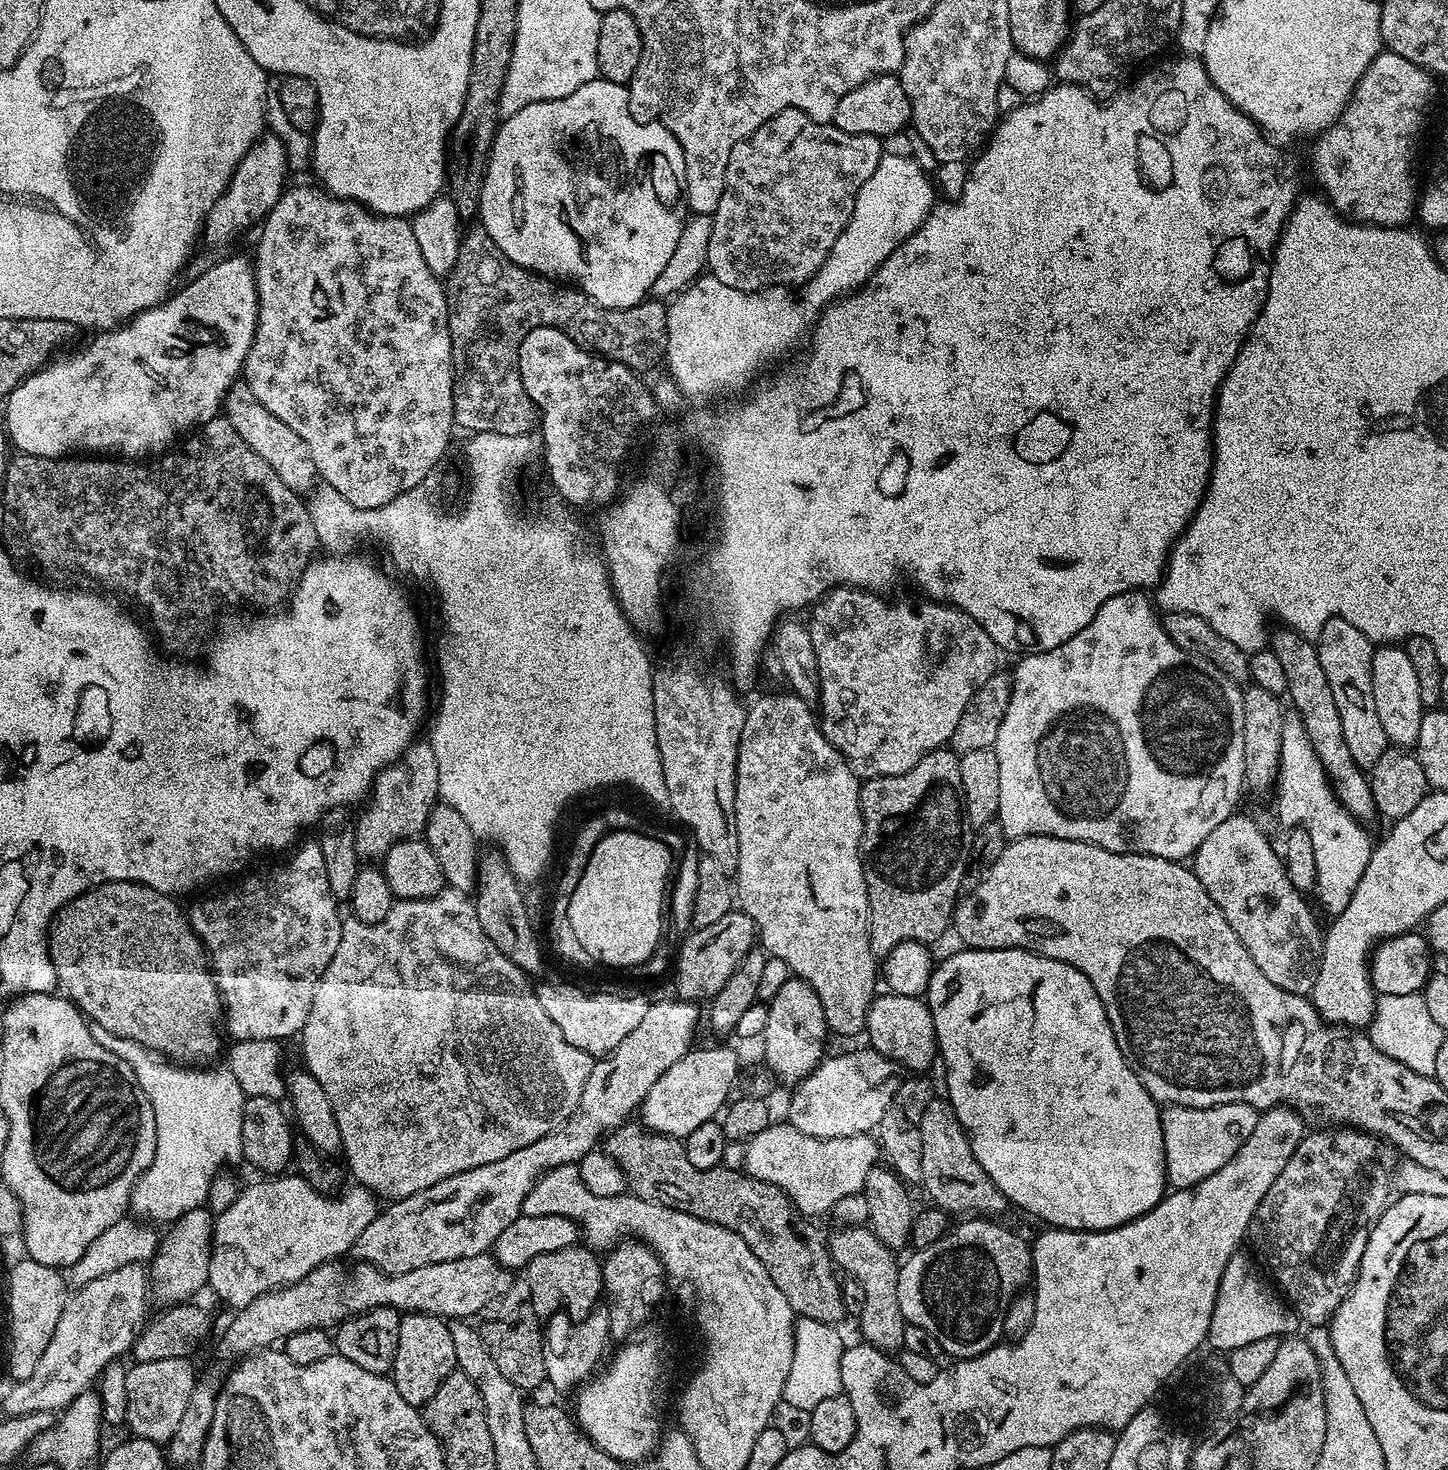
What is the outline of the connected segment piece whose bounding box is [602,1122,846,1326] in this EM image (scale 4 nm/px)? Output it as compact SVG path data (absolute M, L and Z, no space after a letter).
M629 1122L609 1132L602 1144L603 1151L614 1162L620 1164L627 1180L631 1195L640 1196L655 1204L661 1204L674 1210L682 1210L694 1218L702 1218L702 1222L714 1222L742 1238L746 1246L766 1266L770 1278L774 1278L774 1286L782 1290L786 1302L790 1302L792 1311L797 1317L805 1316L823 1324L839 1325L846 1313L842 1302L842 1280L838 1269L828 1253L828 1241L825 1233L815 1228L809 1217L801 1216L800 1211L792 1204L792 1200L778 1186L770 1182L762 1182L749 1176L743 1170L721 1166L710 1170L697 1170L688 1159L683 1139L675 1136L663 1136L661 1132L649 1132L640 1122Z

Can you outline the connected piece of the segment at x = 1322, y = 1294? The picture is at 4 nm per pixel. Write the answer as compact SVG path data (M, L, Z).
M1328 1126L1323 1130L1312 1130L1305 1135L1299 1146L1296 1147L1296 1153L1290 1158L1290 1162L1286 1162L1286 1166L1282 1170L1282 1174L1278 1174L1278 1178L1274 1178L1274 1186L1270 1186L1270 1190L1266 1190L1266 1198L1262 1198L1262 1202L1258 1202L1258 1210L1254 1210L1254 1218L1248 1227L1247 1239L1252 1240L1251 1251L1262 1261L1263 1267L1272 1271L1271 1279L1282 1289L1283 1295L1286 1297L1287 1303L1301 1318L1301 1321L1308 1326L1324 1326L1332 1319L1332 1315L1338 1310L1338 1306L1345 1298L1348 1297L1348 1289L1356 1280L1356 1271L1360 1268L1362 1262L1362 1254L1366 1250L1366 1242L1372 1233L1372 1227L1378 1222L1378 1218L1382 1218L1382 1214L1388 1209L1388 1205L1394 1199L1394 1184L1384 1173L1384 1168L1376 1160L1370 1157L1376 1152L1377 1137L1368 1135L1367 1132L1360 1131L1359 1128L1349 1128L1347 1126Z

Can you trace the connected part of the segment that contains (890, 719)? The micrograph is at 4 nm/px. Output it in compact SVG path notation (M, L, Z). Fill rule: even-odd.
M832 588L824 593L824 597L817 600L810 609L807 617L810 642L814 642L814 658L816 659L817 678L820 679L819 711L824 711L824 720L819 721L821 732L825 738L844 755L844 762L864 780L873 780L879 776L901 776L915 766L928 752L935 752L937 748L945 747L951 741L954 730L958 726L958 718L966 710L970 698L978 694L982 686L998 670L996 644L986 634L986 630L970 614L951 604L942 604L938 600L919 598L920 600L883 600L883 595L877 594L867 588Z

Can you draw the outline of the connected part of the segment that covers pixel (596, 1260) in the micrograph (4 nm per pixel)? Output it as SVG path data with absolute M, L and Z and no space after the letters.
M577 1246L566 1250L550 1250L550 1254L538 1254L528 1263L526 1279L529 1282L530 1303L537 1316L547 1318L561 1308L568 1312L572 1322L579 1322L601 1303L604 1290L602 1260L593 1249Z

